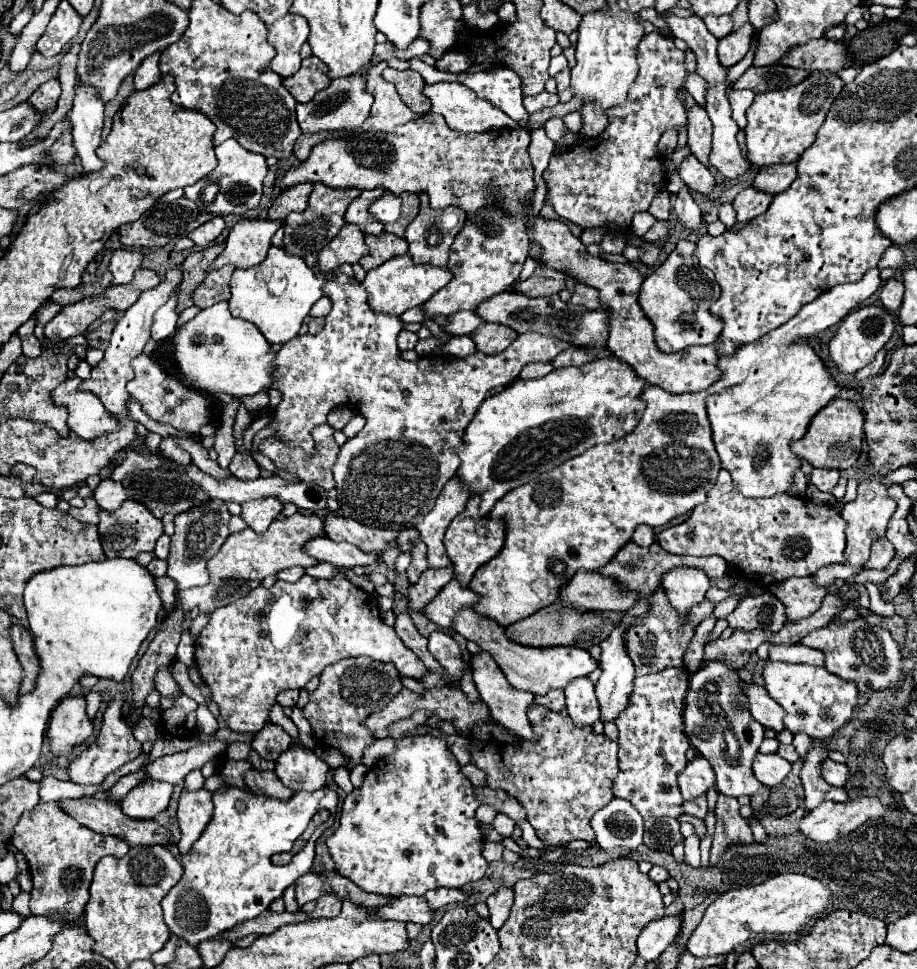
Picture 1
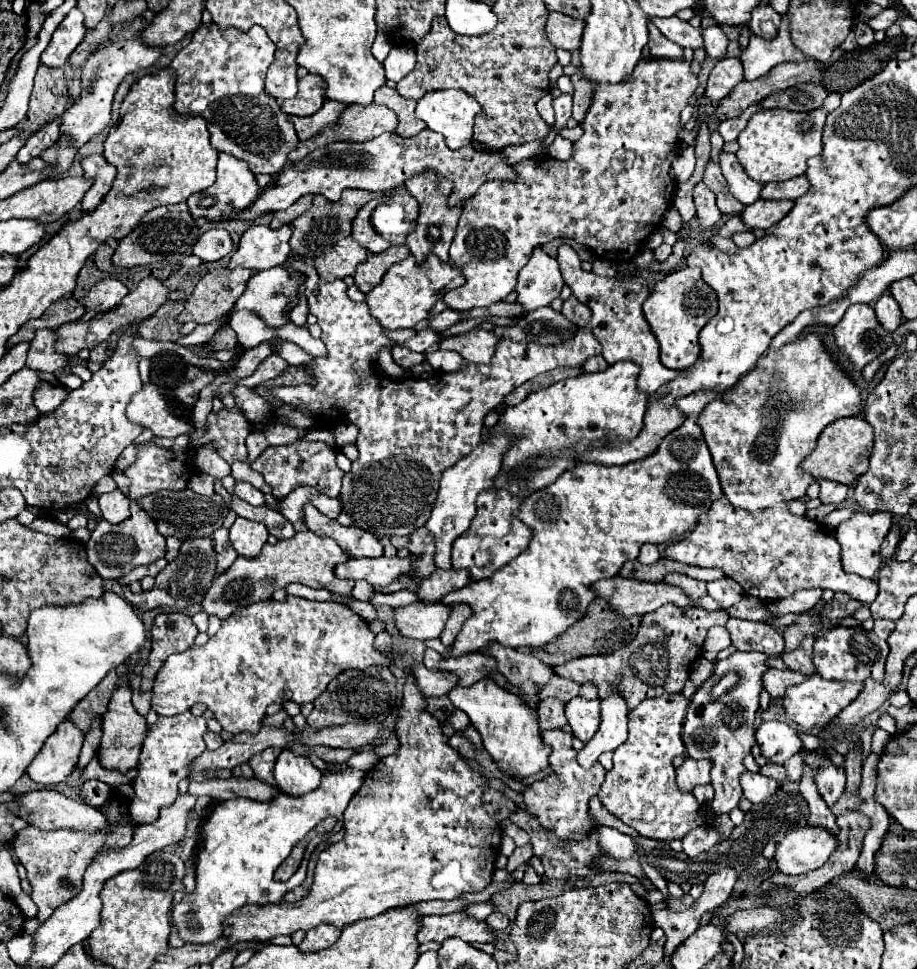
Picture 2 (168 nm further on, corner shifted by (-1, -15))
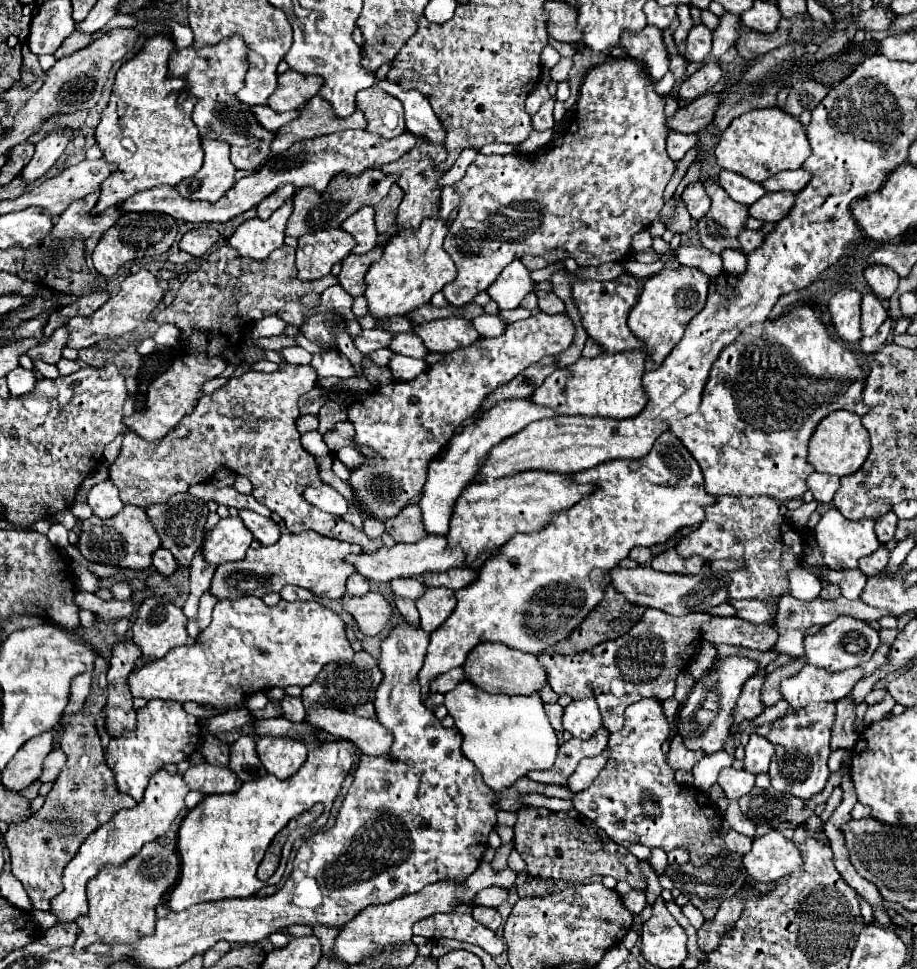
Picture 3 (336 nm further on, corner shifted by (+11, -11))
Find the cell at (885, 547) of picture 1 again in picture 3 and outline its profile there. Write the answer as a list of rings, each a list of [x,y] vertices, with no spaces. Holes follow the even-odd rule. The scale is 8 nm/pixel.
[[[890,511],[890,513],[886,513],[884,517],[880,517],[880,519],[876,521],[874,531],[876,531],[876,537],[878,537],[878,541],[880,541],[880,543],[888,543],[888,541],[892,541],[892,539],[894,539],[896,521],[898,521],[898,517],[896,517],[892,511]]]

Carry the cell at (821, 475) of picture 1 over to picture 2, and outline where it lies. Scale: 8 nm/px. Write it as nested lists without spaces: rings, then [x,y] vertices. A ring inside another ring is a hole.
[[[820,481],[820,501],[822,503],[834,503],[840,505],[848,497],[848,487],[836,481]]]

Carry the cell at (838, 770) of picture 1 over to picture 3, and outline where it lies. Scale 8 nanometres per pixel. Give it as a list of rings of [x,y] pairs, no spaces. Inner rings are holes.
[[[820,703],[800,709],[796,715],[780,717],[772,723],[768,739],[776,743],[776,753],[770,763],[772,787],[782,795],[796,795],[800,799],[810,799],[820,793],[830,777],[828,757],[830,757],[830,729],[834,723],[834,703]]]

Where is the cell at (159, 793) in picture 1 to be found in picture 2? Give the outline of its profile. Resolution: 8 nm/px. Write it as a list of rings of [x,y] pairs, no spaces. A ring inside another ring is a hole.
[[[190,711],[158,717],[158,721],[148,729],[144,747],[140,753],[138,775],[134,779],[134,799],[130,801],[130,815],[136,823],[152,823],[158,819],[158,811],[166,805],[172,805],[178,797],[180,779],[188,777],[190,765],[198,755],[206,751],[202,735],[206,733],[206,719],[194,717]]]

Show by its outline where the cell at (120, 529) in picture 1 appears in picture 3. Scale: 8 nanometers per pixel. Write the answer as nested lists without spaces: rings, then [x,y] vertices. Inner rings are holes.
[[[124,505],[114,517],[100,519],[92,515],[90,519],[82,521],[80,539],[76,543],[76,549],[86,557],[88,561],[96,561],[102,565],[116,565],[126,569],[146,569],[152,565],[152,553],[160,547],[158,533],[150,525],[150,519],[144,509],[134,505]]]

